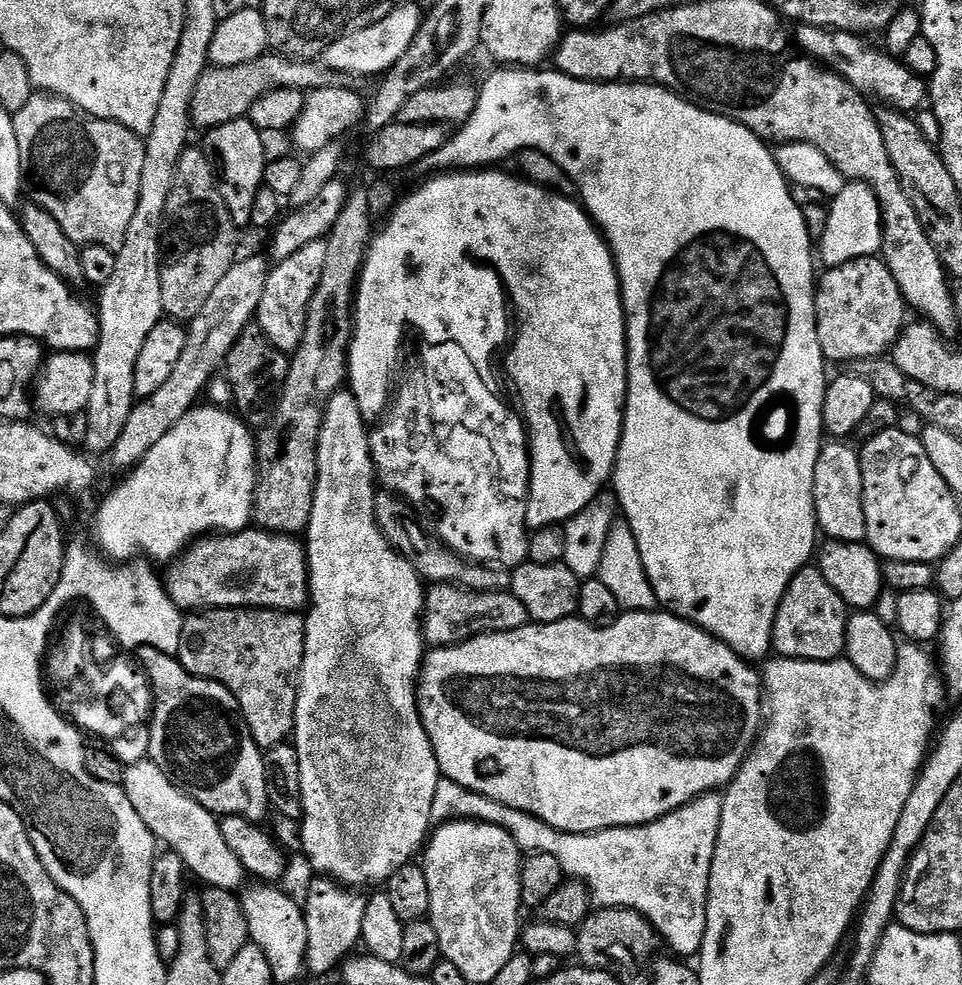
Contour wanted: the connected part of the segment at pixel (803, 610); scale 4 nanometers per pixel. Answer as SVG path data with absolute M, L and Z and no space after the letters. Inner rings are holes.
M805 566L788 583L772 627L772 648L790 660L834 660L844 651L846 605L819 567Z

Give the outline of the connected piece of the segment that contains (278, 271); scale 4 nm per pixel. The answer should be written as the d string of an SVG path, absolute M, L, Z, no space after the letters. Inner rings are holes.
M327 239L310 242L310 246L302 246L298 254L290 254L290 258L279 261L268 273L261 304L256 310L254 320L264 332L264 337L279 352L285 354L296 352L302 342L302 334L306 334L308 307L314 298L314 290L318 290L318 282L322 282L327 245Z

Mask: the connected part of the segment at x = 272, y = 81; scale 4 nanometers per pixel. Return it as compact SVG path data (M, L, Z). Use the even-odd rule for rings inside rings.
M280 53L259 56L254 58L254 62L242 62L242 66L222 66L221 68L209 66L202 74L202 78L198 78L198 86L194 86L192 122L197 129L207 130L222 126L226 122L245 119L250 106L254 106L254 102L258 102L258 98L262 98L262 94L270 94L270 90L298 89L303 92L324 88L358 90L361 82L361 77L345 72L330 71L317 61L294 60L292 57L281 56Z

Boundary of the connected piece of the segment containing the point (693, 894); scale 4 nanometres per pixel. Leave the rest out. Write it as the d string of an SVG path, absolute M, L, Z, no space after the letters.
M441 778L438 782L438 790L434 790L432 819L437 825L446 824L450 820L480 820L483 824L495 822L502 825L525 853L554 854L554 858L558 858L562 866L565 877L579 880L588 888L588 895L591 896L593 905L601 908L634 909L648 919L656 929L659 939L663 943L665 940L677 952L673 952L677 957L688 958L684 956L695 957L699 953L706 930L710 866L718 842L718 826L722 822L723 801L724 797L719 791L703 792L697 800L692 800L649 824L574 834L554 830L549 824L530 814L517 812L516 809L506 808L502 804L493 804L490 798L466 790L466 786L458 786L458 782Z

